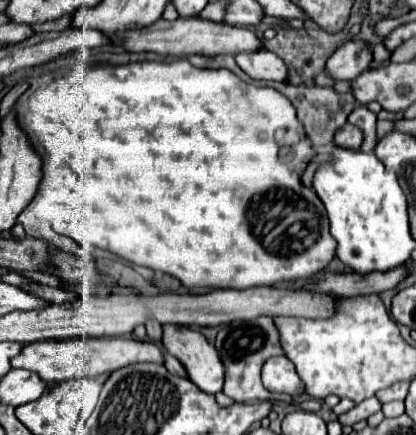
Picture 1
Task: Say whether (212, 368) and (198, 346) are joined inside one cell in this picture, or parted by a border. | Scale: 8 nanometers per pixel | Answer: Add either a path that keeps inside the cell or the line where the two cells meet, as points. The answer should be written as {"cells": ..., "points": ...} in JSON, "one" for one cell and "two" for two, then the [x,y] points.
{"cells":"one","points":[[206,355]]}

